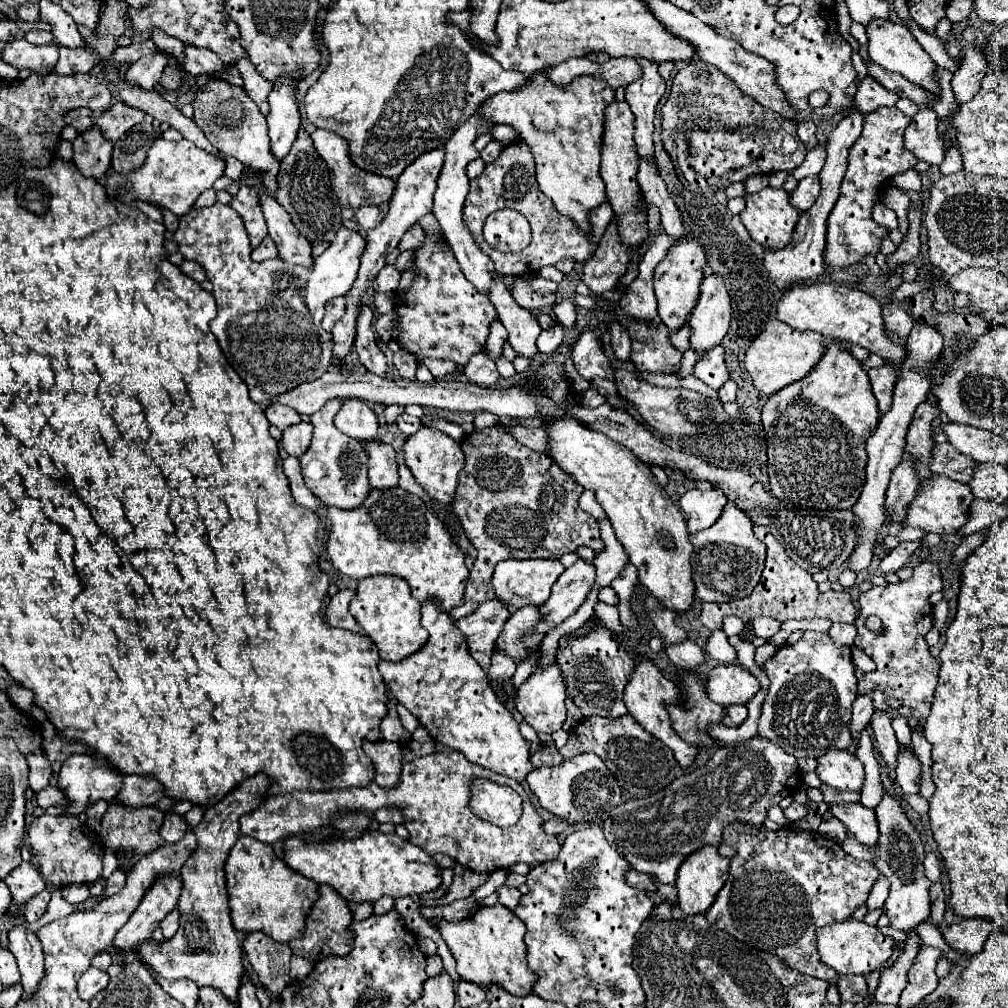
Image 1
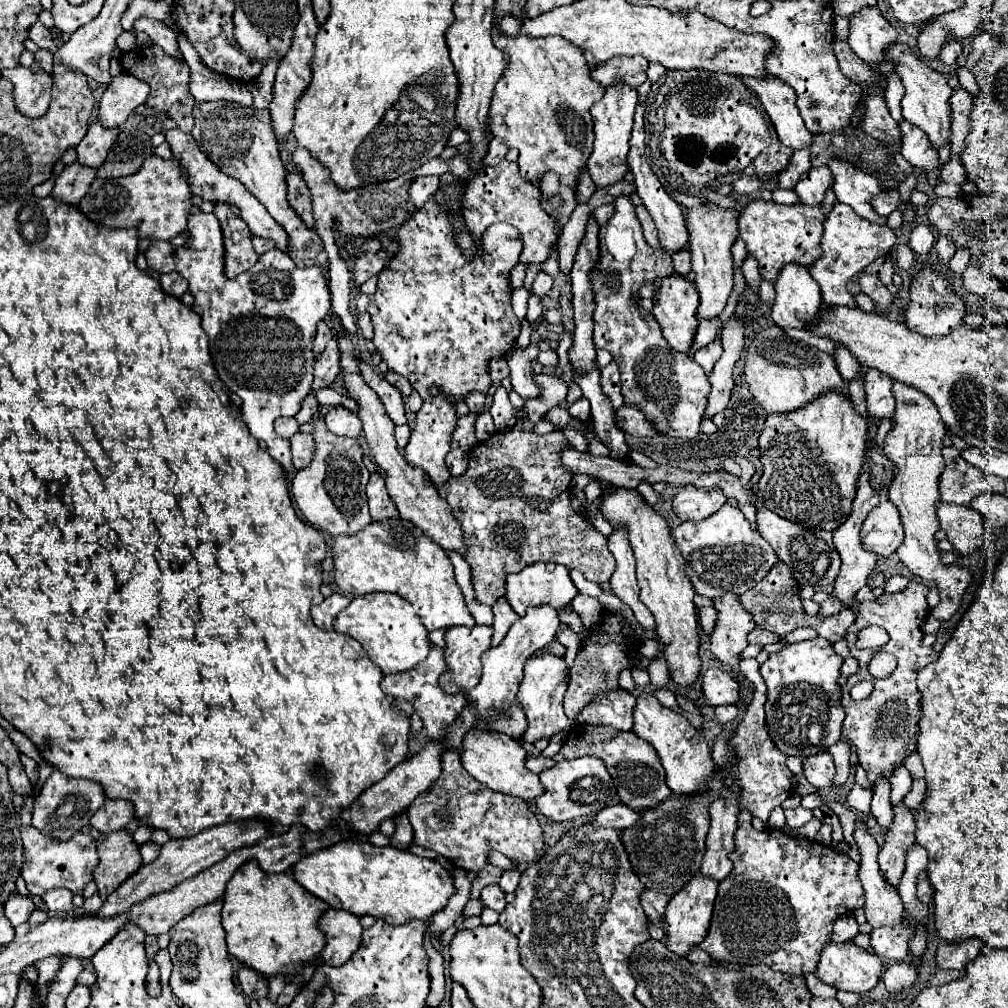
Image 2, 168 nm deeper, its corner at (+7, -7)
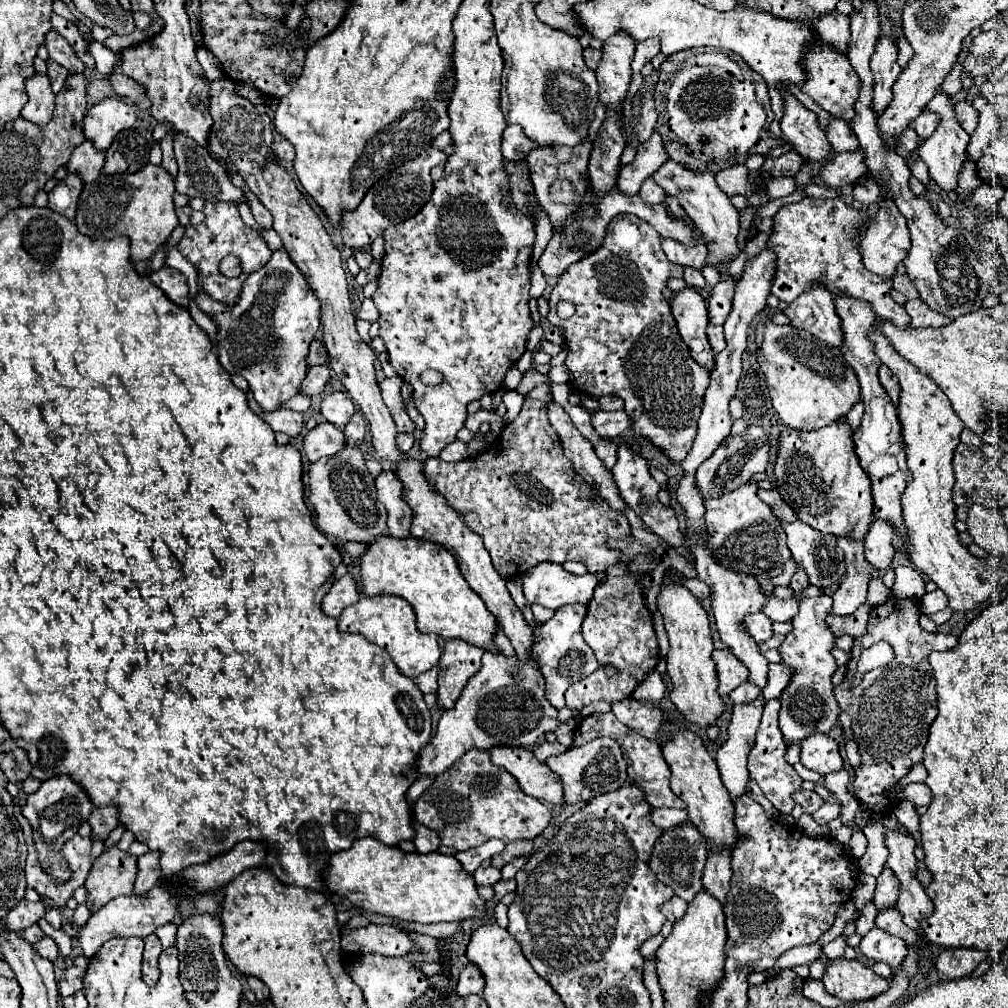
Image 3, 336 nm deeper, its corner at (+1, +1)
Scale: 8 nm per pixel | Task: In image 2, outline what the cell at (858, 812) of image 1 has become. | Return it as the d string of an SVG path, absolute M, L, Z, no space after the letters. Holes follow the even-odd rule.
M854 829L854 843L860 851L860 869L858 877L866 895L866 921L872 927L894 925L904 917L904 905L896 887L892 887L878 867L878 843L866 829Z

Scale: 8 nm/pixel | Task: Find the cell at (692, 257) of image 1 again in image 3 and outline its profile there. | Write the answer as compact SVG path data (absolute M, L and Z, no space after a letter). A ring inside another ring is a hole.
M686 287L684 291L676 293L676 297L670 301L672 315L676 319L678 331L684 339L684 343L690 349L690 357L702 365L706 371L714 369L714 353L706 337L706 325L708 325L708 311L702 295Z

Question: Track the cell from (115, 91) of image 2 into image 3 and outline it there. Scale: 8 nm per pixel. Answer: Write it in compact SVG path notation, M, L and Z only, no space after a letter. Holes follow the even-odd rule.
M108 97L96 103L84 117L82 131L86 141L94 141L98 151L106 151L114 137L130 129L136 121L134 107L128 103L122 103L120 97Z

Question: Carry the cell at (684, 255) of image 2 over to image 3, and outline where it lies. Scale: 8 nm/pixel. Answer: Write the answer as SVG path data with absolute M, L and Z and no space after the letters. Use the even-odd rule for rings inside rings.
M684 269L684 281L686 281L690 287L698 289L698 291L702 291L702 289L706 287L706 281L704 281L702 273L700 273L700 271L694 271L694 269Z

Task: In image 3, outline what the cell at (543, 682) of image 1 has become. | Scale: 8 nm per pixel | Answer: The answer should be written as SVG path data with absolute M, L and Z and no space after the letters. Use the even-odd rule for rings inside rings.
M574 603L566 605L554 611L554 617L540 627L534 629L534 647L532 653L538 657L538 663L542 665L542 675L546 679L546 699L556 707L564 707L564 693L566 689L576 683L578 679L588 677L592 671L598 669L598 661L594 659L594 651L588 647L580 633L582 619L586 615L586 605Z

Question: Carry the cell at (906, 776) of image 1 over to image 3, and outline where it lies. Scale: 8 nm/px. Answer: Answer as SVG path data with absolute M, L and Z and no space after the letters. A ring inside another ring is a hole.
M886 867L882 871L882 875L878 877L878 885L876 885L876 893L874 893L874 905L876 905L878 911L896 905L898 887L900 887L900 883L898 883L896 875Z

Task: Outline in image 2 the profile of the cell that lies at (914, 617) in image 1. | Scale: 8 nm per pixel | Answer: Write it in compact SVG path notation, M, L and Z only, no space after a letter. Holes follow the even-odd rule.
M910 581L908 587L904 591L898 593L884 593L878 599L872 601L862 601L858 605L858 613L856 613L856 621L852 623L852 627L848 629L848 635L844 637L848 641L850 653L860 661L860 669L856 675L852 675L848 679L848 683L842 687L842 707L846 711L846 719L842 723L842 735L856 745L858 751L858 763L866 769L868 773L868 781L874 785L878 775L890 775L892 769L900 763L904 763L904 759L916 749L916 737L918 737L918 719L922 715L920 711L920 691L916 687L916 675L920 669L924 669L928 663L938 659L938 653L934 653L932 647L922 647L922 625L928 619L928 603L926 603L926 595L928 595L928 587L924 583L916 583ZM868 625L880 625L888 631L890 641L882 647L882 651L892 653L898 659L896 669L884 677L884 679L876 679L868 673L868 663L870 659L878 653L878 649L866 649L860 651L854 647L856 641L856 633L862 627ZM858 681L872 681L874 683L874 691L870 693L868 699L864 701L854 701L850 699L850 689L854 683ZM898 707L902 707L902 715L898 713Z

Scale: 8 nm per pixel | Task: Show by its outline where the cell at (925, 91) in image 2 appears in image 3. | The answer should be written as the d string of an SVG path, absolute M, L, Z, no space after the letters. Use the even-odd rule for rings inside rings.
M938 91L934 95L934 99L926 105L926 109L940 115L940 125L938 125L936 133L918 147L918 157L928 165L930 177L936 181L936 185L940 189L944 189L946 193L950 193L958 185L958 173L960 173L960 169L964 167L964 161L966 161L966 145L970 141L970 135L958 125L956 117L954 117L954 103L950 101L950 97L946 93Z

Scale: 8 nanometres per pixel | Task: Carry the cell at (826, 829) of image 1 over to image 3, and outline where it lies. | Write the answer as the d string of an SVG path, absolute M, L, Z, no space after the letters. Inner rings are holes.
M828 797L824 801L824 805L812 815L812 819L818 823L818 825L828 825L832 819L836 819L840 815L840 805L838 805L838 799L834 797Z

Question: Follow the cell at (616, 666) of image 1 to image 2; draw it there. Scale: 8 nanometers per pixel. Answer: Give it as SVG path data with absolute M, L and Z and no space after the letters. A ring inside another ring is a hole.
M618 687L618 691L604 691L604 695L596 695L596 699L584 707L578 715L578 723L610 725L620 731L630 731L634 705L636 697L622 687Z

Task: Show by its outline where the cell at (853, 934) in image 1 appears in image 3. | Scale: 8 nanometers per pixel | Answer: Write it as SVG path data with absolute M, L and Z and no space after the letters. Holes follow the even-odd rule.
M836 959L826 969L822 983L830 995L850 1003L874 999L890 987L886 979L878 977L872 969L858 963L856 959Z

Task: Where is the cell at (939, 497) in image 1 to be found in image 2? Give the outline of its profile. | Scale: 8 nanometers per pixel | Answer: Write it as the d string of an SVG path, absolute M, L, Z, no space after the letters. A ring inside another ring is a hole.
M938 501L936 505L940 529L946 533L946 539L960 553L974 553L976 547L990 543L988 531L982 525L982 517L976 509Z

